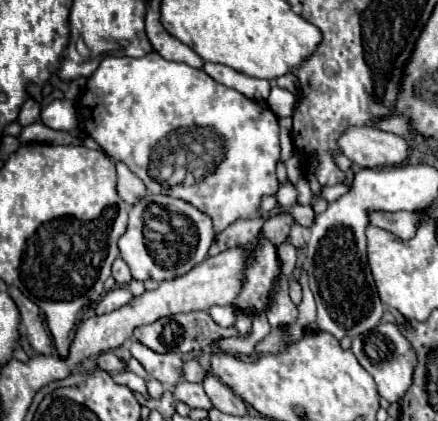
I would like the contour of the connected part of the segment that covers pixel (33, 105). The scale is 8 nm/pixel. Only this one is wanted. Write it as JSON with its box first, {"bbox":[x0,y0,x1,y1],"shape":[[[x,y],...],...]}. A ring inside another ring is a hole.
{"bbox":[18,97,41,125],"shape":[[[29,97],[24,103],[24,107],[20,109],[20,115],[18,115],[18,123],[20,125],[30,125],[34,121],[40,121],[41,106],[35,99]]]}

